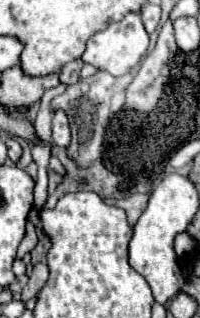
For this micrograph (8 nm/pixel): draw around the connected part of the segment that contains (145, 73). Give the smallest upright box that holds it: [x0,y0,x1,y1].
[125,21,177,113]

